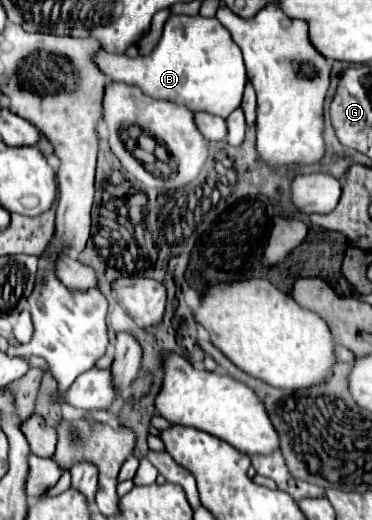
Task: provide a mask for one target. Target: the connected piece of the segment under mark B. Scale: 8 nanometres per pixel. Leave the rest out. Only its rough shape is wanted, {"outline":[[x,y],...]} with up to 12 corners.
{"outline":[[170,16],[144,58],[98,50],[110,80],[220,118],[246,68],[216,18]]}

